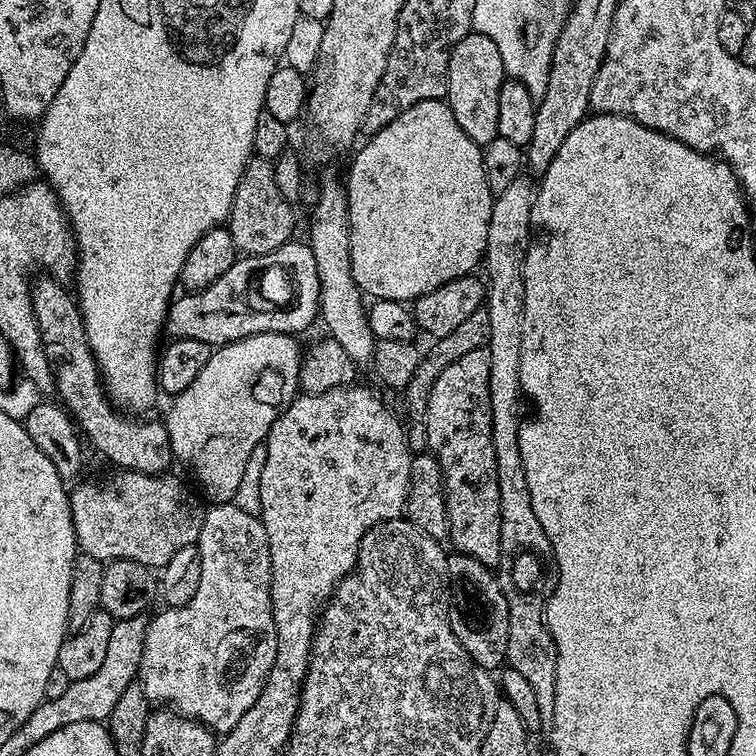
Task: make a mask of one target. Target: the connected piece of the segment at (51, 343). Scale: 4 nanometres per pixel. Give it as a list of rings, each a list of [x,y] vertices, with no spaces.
[[[47,274],[41,275],[41,277],[37,284],[35,281],[31,285],[32,305],[34,306],[34,318],[38,322],[38,330],[44,343],[44,349],[49,362],[52,364],[55,395],[60,395],[58,397],[59,401],[72,419],[75,420],[77,429],[83,434],[87,443],[89,445],[92,443],[110,463],[117,464],[117,469],[128,469],[146,475],[167,473],[172,468],[170,467],[171,464],[174,464],[174,457],[163,419],[144,420],[148,418],[137,418],[135,415],[125,414],[114,407],[112,399],[108,397],[102,383],[100,368],[96,365],[96,356],[86,338],[86,326],[80,313],[80,305],[76,303],[73,293],[69,289],[68,292],[64,289],[65,285],[61,281]]]

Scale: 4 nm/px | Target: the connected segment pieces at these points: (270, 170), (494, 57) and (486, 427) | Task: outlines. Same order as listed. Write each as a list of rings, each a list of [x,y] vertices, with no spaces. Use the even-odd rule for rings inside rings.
[[[253,155],[244,167],[242,178],[238,182],[238,190],[234,190],[234,202],[226,221],[229,234],[234,238],[237,253],[246,256],[270,254],[270,250],[278,250],[278,246],[289,243],[293,239],[292,231],[296,228],[296,216],[292,213],[293,201],[282,198],[278,185],[274,183],[274,163],[265,156]]]
[[[473,30],[454,46],[448,63],[446,103],[458,126],[475,144],[489,144],[498,136],[498,90],[502,90],[505,79],[502,54],[498,54],[498,46],[486,34]]]
[[[487,347],[470,350],[470,354],[450,362],[438,374],[438,382],[428,395],[424,415],[428,435],[427,451],[431,452],[444,471],[444,497],[448,515],[448,540],[456,552],[478,558],[490,569],[495,569],[502,554],[502,510],[498,502],[498,466],[492,445],[492,415],[490,414],[490,354]]]

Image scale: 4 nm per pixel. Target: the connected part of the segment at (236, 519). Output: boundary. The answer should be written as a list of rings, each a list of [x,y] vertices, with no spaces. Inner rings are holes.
[[[235,502],[217,504],[209,507],[205,514],[205,522],[198,541],[200,557],[202,558],[202,582],[198,590],[194,590],[194,598],[177,608],[165,607],[156,617],[148,620],[146,642],[142,650],[142,662],[138,682],[143,686],[149,701],[156,706],[167,706],[173,712],[179,712],[182,716],[190,716],[200,721],[213,733],[223,734],[234,730],[238,726],[238,718],[258,702],[258,694],[266,686],[266,678],[270,674],[270,666],[274,666],[274,654],[278,650],[278,638],[274,626],[274,614],[272,613],[272,571],[270,570],[270,542],[266,538],[266,530],[259,516],[252,516],[246,510],[242,510]]]

